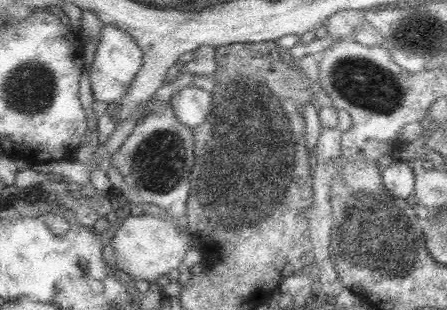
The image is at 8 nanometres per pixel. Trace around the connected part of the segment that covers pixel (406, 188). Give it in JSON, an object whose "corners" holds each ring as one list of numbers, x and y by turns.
{"corners":[[394,159,385,169,381,169,385,189,391,196,406,200,414,189,414,173,407,161]]}

